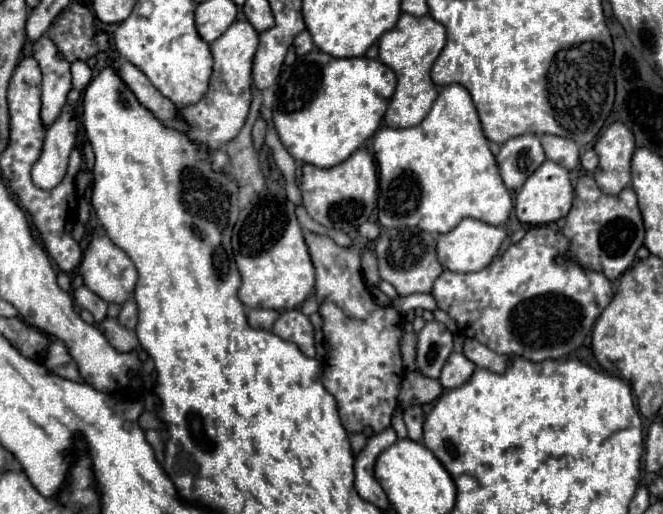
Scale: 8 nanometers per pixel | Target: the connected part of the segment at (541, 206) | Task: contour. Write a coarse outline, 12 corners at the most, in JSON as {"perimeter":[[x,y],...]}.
{"perimeter":[[552,160],[518,190],[514,210],[524,224],[566,216],[574,188]]}

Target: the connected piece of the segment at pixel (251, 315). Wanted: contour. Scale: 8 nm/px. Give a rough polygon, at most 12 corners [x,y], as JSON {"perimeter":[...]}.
{"perimeter":[[266,308],[248,310],[252,328],[270,330],[278,312]]}

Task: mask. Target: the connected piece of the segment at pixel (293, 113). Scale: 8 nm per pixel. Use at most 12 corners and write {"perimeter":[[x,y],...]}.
{"perimeter":[[314,48],[282,72],[272,122],[332,168],[378,130],[396,76]]}

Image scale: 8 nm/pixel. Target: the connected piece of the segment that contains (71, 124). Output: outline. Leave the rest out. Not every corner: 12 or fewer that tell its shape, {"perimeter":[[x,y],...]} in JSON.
{"perimeter":[[72,90],[62,116],[46,130],[32,182],[42,190],[58,186],[76,146],[78,122]]}

